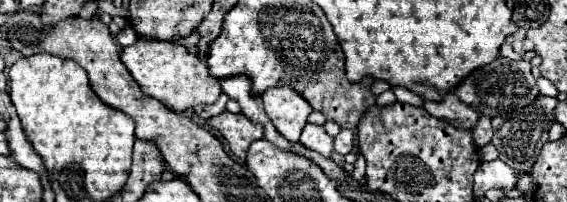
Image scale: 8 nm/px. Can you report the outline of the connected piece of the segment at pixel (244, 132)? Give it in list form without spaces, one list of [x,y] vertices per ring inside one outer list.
[[[223,111],[221,115],[209,119],[207,125],[223,135],[223,139],[229,143],[231,153],[239,159],[245,159],[249,145],[255,139],[263,137],[263,127],[259,123],[251,123],[243,113],[233,115],[229,111]]]

